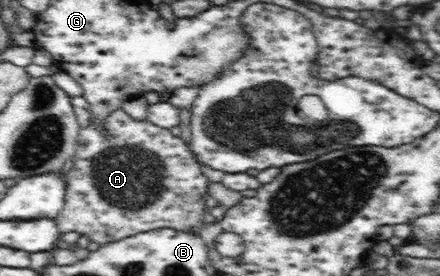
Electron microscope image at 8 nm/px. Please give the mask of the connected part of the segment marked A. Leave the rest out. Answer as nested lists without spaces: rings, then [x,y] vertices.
[[[71,97],[70,103],[78,122],[78,140],[76,141],[76,151],[72,158],[72,166],[66,174],[63,173],[66,185],[64,203],[62,209],[54,218],[55,222],[59,222],[57,227],[60,234],[75,230],[75,232],[87,234],[87,236],[91,236],[91,240],[95,240],[95,242],[105,245],[105,242],[110,243],[122,238],[127,238],[127,236],[133,236],[134,234],[157,229],[175,229],[183,232],[196,232],[201,228],[203,225],[203,202],[201,202],[201,194],[205,194],[205,190],[207,190],[207,188],[205,188],[205,186],[207,186],[207,178],[201,174],[199,164],[195,162],[193,154],[187,150],[187,146],[183,144],[183,140],[171,136],[169,129],[161,128],[148,119],[145,119],[144,121],[131,119],[122,109],[117,109],[109,115],[108,119],[104,122],[104,127],[97,127],[97,125],[91,121],[90,109],[85,97]]]

